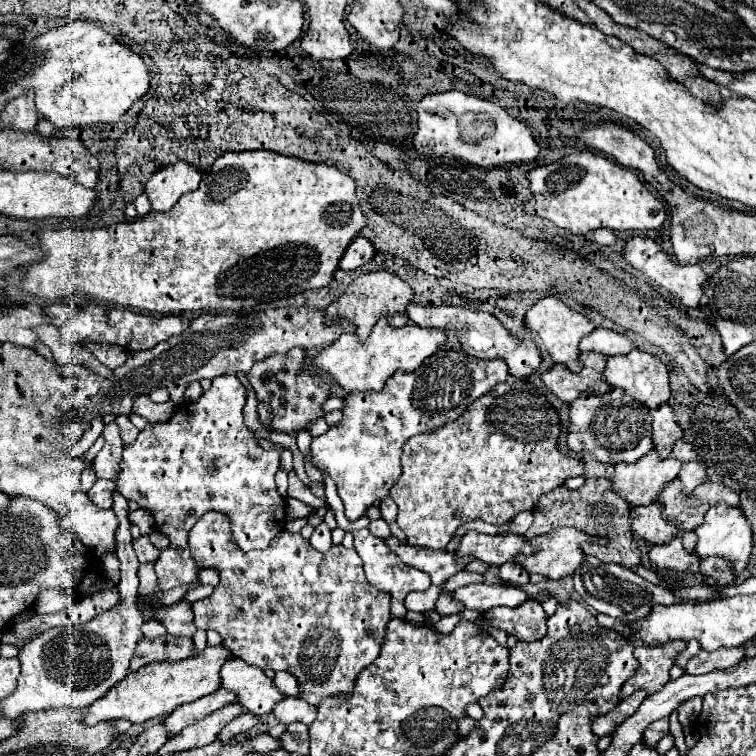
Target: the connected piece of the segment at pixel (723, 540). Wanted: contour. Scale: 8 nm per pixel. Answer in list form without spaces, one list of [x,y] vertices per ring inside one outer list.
[[[724,502],[710,508],[704,516],[704,522],[694,528],[694,534],[698,536],[698,544],[694,548],[696,556],[700,556],[700,558],[720,556],[732,566],[734,574],[738,574],[746,568],[748,558],[750,558],[750,550],[752,550],[752,530],[750,530],[748,520],[740,512],[740,508],[732,508]]]

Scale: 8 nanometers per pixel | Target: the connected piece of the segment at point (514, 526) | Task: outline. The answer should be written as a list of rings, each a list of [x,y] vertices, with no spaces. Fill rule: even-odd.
[[[520,512],[518,516],[514,516],[514,518],[508,522],[508,530],[506,530],[504,534],[512,532],[512,534],[524,536],[526,530],[530,528],[530,524],[532,524],[532,514],[530,514],[530,512]]]

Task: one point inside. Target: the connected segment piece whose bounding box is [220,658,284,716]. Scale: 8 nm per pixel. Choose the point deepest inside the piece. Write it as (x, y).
(254, 690)

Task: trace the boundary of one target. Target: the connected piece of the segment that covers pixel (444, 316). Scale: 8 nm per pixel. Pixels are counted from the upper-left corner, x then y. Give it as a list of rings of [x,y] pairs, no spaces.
[[[408,304],[406,306],[406,316],[410,318],[410,322],[422,326],[422,328],[436,328],[436,330],[444,330],[444,332],[452,332],[458,338],[458,344],[462,348],[462,352],[470,354],[470,356],[478,356],[478,354],[488,354],[488,356],[478,356],[478,358],[500,358],[508,364],[508,372],[516,378],[526,378],[532,372],[538,370],[540,364],[540,354],[538,348],[532,340],[516,340],[512,338],[502,324],[486,314],[486,312],[474,312],[470,308],[460,308],[460,306],[422,306],[422,304]]]

